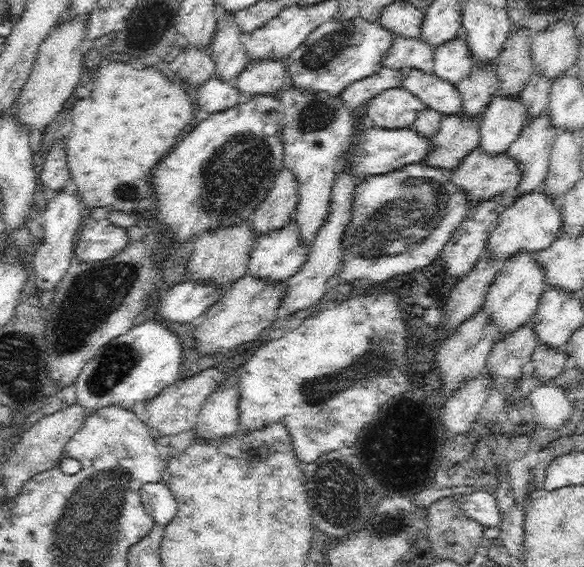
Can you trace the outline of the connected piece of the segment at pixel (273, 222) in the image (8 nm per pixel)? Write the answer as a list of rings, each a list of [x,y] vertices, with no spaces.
[[[284,167],[275,177],[268,197],[251,215],[250,226],[255,237],[277,231],[296,219],[299,204],[298,183],[291,171]]]

